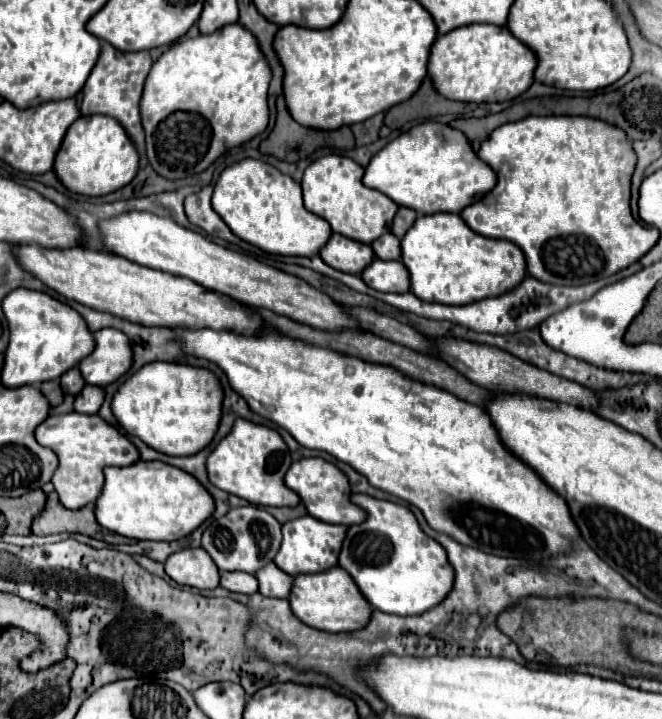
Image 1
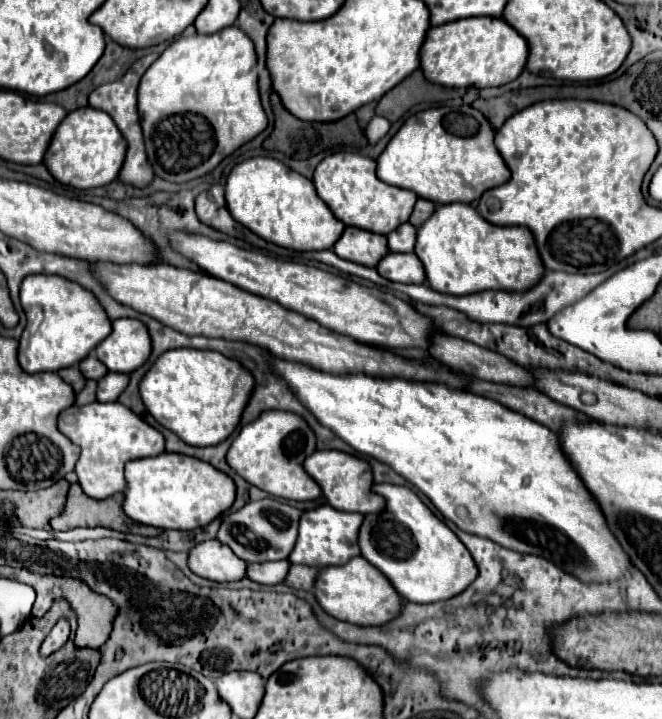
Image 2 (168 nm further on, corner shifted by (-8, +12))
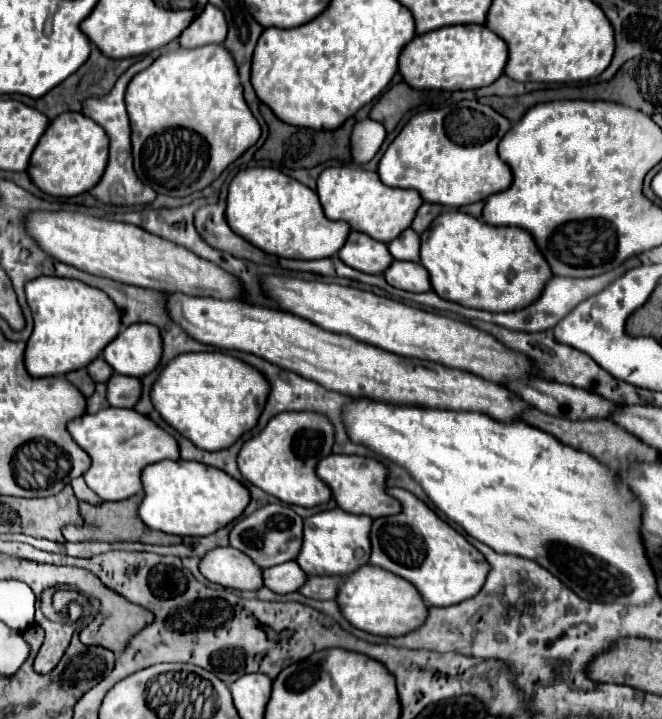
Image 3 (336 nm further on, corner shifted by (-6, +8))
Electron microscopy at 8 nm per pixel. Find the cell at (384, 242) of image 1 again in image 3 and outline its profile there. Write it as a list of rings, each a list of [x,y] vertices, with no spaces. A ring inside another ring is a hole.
[[[406,228],[396,240],[392,240],[388,244],[388,248],[390,248],[390,254],[396,260],[410,260],[410,262],[418,262],[420,260],[420,256],[418,256],[420,236],[412,228]]]

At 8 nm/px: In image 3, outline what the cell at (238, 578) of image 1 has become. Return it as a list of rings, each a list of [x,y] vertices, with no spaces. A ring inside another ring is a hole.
[[[294,560],[264,570],[262,578],[264,578],[264,586],[276,594],[296,592],[306,582],[306,574],[300,572],[300,566]]]

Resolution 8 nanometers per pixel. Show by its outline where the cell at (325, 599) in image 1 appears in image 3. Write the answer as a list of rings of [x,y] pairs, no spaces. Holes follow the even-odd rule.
[[[364,564],[344,578],[338,588],[336,602],[342,616],[354,628],[378,636],[402,636],[412,628],[418,628],[426,618],[426,606],[418,596],[418,590],[404,578],[394,576],[388,570],[376,568],[372,564]]]

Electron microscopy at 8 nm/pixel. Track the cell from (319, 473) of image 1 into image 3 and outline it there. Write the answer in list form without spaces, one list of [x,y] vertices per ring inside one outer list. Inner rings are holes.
[[[330,454],[322,458],[316,466],[316,474],[322,482],[328,484],[332,490],[334,500],[344,512],[350,514],[366,514],[370,518],[380,518],[380,516],[392,516],[400,512],[400,502],[392,496],[386,494],[386,468],[374,460],[374,458],[364,458],[364,456],[346,456],[346,454]]]

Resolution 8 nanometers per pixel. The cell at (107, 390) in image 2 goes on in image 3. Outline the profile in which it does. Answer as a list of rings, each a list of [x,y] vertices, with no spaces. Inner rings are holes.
[[[114,374],[106,386],[108,386],[106,390],[108,404],[118,408],[134,408],[142,390],[142,384],[138,378],[122,376],[122,374]]]

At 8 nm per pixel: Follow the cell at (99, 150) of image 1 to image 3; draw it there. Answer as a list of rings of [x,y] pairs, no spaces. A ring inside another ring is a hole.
[[[64,112],[54,118],[32,152],[28,174],[32,182],[52,196],[78,196],[92,190],[108,164],[108,134],[82,112]]]

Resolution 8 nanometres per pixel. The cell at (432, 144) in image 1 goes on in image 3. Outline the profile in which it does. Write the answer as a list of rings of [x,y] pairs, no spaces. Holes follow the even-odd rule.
[[[464,100],[456,106],[414,114],[384,152],[378,164],[378,176],[386,186],[416,190],[424,202],[432,202],[432,204],[460,208],[460,206],[486,200],[488,196],[502,192],[512,184],[512,172],[508,164],[504,164],[498,158],[496,152],[498,142],[508,130],[510,130],[510,122],[502,114],[494,112],[490,106],[484,106],[476,100]]]

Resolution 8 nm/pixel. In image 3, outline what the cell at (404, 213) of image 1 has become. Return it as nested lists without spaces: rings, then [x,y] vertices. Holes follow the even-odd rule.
[[[422,204],[418,208],[418,212],[416,212],[414,222],[412,222],[412,230],[418,232],[418,234],[422,234],[442,210],[444,210],[444,206],[440,206],[440,204]]]

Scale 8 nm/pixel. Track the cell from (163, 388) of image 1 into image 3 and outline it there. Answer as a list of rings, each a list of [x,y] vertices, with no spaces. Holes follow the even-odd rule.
[[[196,352],[196,354],[176,356],[176,360],[170,360],[168,366],[160,372],[150,392],[150,400],[156,412],[176,432],[180,432],[182,436],[188,436],[188,440],[192,440],[196,448],[204,448],[204,450],[228,448],[244,432],[252,430],[266,404],[266,396],[268,396],[268,382],[264,380],[264,376],[250,364],[222,352]]]

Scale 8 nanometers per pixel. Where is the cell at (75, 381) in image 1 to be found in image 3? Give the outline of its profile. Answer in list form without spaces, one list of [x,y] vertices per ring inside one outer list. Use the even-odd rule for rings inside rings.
[[[96,358],[94,362],[90,362],[88,364],[88,374],[90,374],[90,378],[94,380],[94,382],[106,382],[110,376],[112,376],[112,368],[106,364],[106,360],[104,358]]]

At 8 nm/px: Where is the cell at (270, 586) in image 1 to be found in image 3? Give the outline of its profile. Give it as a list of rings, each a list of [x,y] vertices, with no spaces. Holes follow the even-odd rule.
[[[308,576],[308,580],[298,592],[314,600],[334,600],[342,580],[344,576]]]

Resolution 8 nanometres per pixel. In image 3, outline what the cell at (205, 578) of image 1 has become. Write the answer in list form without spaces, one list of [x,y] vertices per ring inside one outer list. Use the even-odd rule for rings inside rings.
[[[214,548],[200,560],[206,580],[234,590],[262,588],[262,570],[236,548]]]

